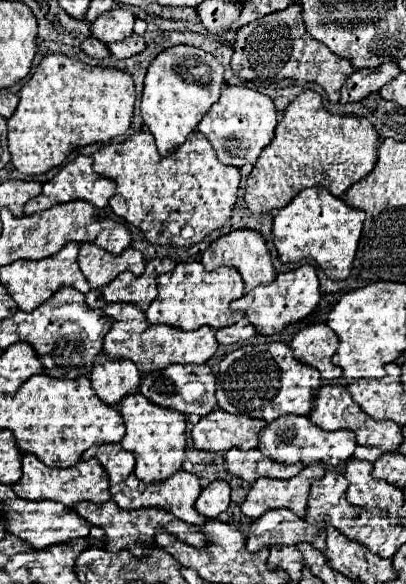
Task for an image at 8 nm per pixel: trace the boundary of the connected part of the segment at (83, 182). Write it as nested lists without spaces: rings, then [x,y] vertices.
[[[81,154],[75,160],[67,162],[49,182],[43,184],[43,192],[39,196],[31,198],[31,202],[27,202],[25,214],[41,212],[41,210],[47,210],[47,208],[51,208],[55,204],[63,204],[63,202],[69,202],[69,200],[75,200],[75,198],[87,200],[97,208],[105,208],[111,194],[115,194],[115,182],[111,182],[111,178],[103,178],[101,174],[93,172],[91,164],[93,164],[93,158],[91,156],[81,156]]]

